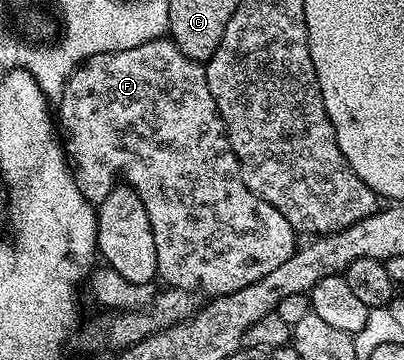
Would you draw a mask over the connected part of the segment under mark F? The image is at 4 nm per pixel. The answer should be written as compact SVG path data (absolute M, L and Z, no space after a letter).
M168 38L152 40L143 42L143 46L135 46L135 50L119 50L107 54L95 54L91 58L87 58L70 74L64 90L56 101L55 116L59 121L59 128L63 136L63 131L65 131L67 155L73 169L73 177L77 180L77 189L88 200L100 202L103 198L107 198L109 191L120 180L134 188L139 194L139 198L147 210L147 218L151 218L151 234L155 238L155 254L157 255L157 276L159 280L162 280L162 285L200 294L202 297L205 295L205 298L226 296L263 278L263 274L271 274L271 270L275 270L275 266L283 266L283 262L287 262L287 258L291 258L299 240L298 233L293 231L291 222L287 222L287 218L283 218L283 214L279 214L279 210L275 210L275 206L263 202L263 198L251 194L251 190L247 190L247 186L243 186L241 167L229 141L229 136L225 133L225 124L215 106L215 98L211 98L205 69L198 61L187 58L187 54L180 52L173 45L172 40Z

